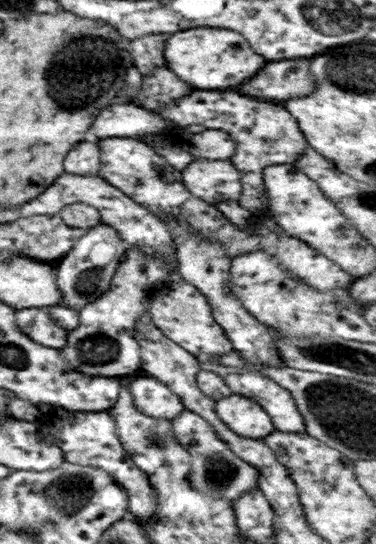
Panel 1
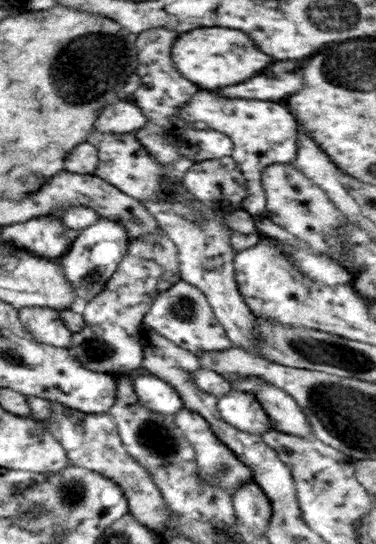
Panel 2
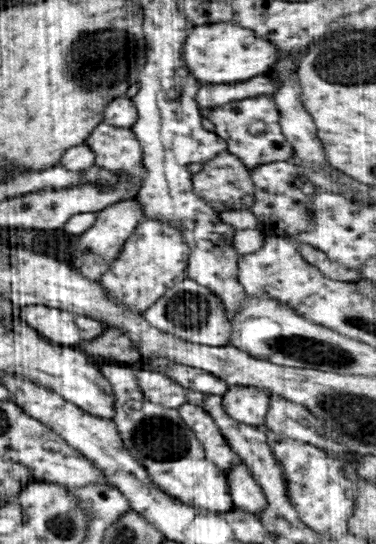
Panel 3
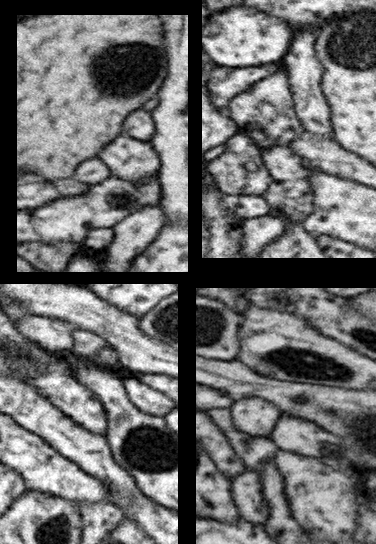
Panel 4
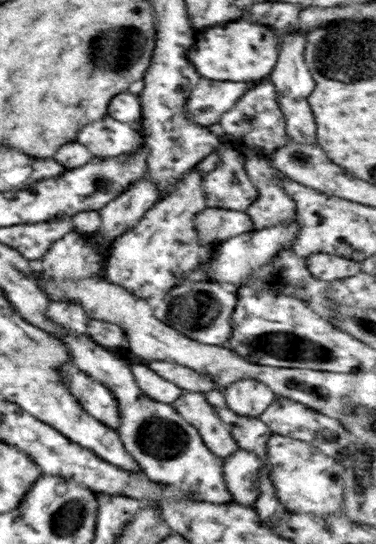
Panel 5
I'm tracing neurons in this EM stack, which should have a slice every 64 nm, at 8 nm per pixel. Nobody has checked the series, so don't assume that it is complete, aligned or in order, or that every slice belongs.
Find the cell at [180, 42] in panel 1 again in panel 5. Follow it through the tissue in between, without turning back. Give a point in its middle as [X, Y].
[237, 51]

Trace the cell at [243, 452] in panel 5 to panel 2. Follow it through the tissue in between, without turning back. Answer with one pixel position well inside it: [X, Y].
[253, 509]

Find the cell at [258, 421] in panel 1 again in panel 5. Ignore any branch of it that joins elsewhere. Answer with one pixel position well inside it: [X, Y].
[248, 398]

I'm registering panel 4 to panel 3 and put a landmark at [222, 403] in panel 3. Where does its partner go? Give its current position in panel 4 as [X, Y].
[230, 418]

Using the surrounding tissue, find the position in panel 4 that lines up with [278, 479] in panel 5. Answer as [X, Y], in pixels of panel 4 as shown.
[286, 494]

